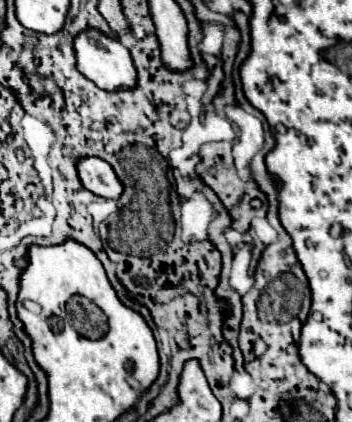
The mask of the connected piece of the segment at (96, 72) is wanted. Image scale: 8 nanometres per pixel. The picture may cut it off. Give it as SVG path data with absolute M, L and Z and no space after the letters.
M87 28L85 32L79 32L73 40L73 50L75 50L75 64L77 70L95 82L103 90L121 90L121 88L131 88L135 86L135 66L131 60L129 50L111 36L105 36L103 32L97 32L97 28Z

